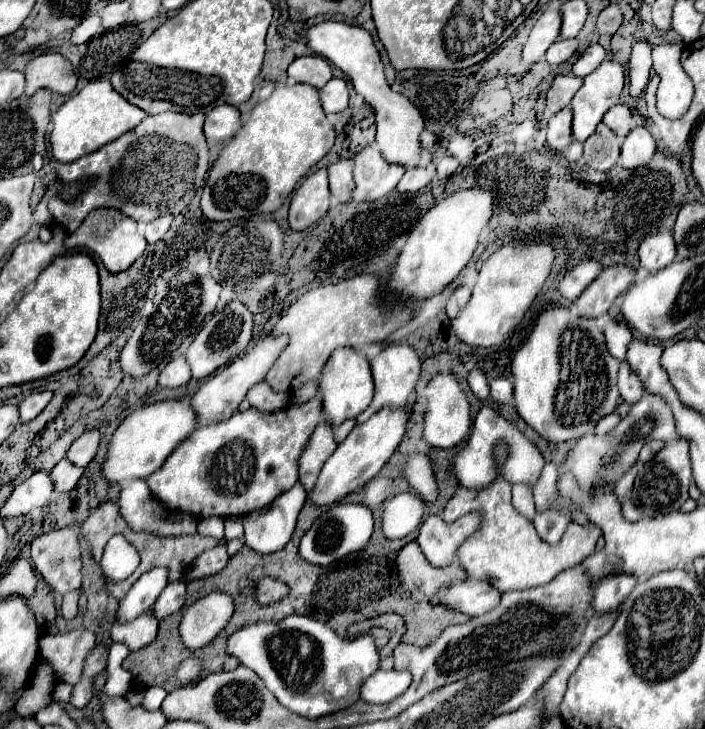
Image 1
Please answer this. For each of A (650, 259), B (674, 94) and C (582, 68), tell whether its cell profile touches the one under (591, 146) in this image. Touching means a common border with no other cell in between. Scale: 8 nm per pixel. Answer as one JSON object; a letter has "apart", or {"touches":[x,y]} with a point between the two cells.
{"A":"apart","B":"apart","C":"apart"}

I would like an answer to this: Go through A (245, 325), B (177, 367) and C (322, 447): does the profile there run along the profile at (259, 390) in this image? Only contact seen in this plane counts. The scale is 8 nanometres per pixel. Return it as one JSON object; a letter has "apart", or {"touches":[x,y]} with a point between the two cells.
{"A":"apart","B":"apart","C":"apart"}

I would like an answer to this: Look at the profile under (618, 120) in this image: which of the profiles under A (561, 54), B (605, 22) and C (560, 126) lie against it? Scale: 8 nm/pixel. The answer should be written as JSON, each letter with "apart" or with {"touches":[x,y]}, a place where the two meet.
{"A":"apart","B":"apart","C":"apart"}

